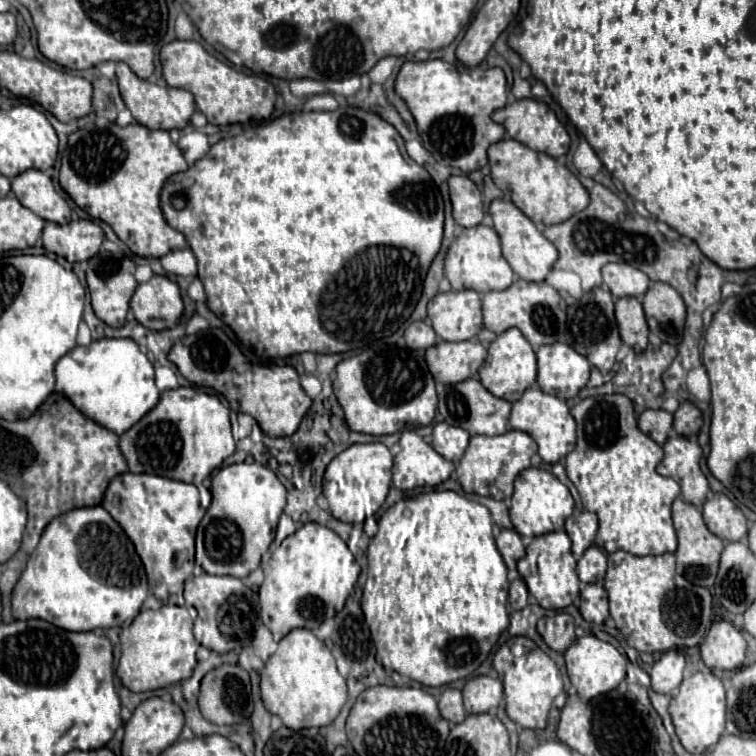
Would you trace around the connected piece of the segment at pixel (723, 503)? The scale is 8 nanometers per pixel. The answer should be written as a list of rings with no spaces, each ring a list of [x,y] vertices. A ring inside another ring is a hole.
[[[715,493],[703,505],[703,519],[709,531],[727,543],[747,537],[747,519],[743,511],[723,493]]]

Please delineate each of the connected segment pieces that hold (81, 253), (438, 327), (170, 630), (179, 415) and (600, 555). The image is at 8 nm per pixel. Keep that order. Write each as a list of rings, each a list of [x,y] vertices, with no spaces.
[[[77,219],[67,225],[45,223],[43,229],[45,249],[65,257],[69,263],[87,261],[97,255],[103,237],[103,229],[89,219]]]
[[[477,291],[439,293],[427,307],[435,333],[445,341],[467,341],[483,329],[481,295]]]
[[[163,605],[157,611],[143,609],[129,627],[119,635],[121,639],[121,659],[117,667],[117,677],[131,691],[155,691],[171,683],[179,683],[191,677],[195,667],[195,651],[199,643],[193,637],[195,613],[189,607]]]
[[[195,387],[163,391],[159,403],[119,437],[119,449],[129,465],[129,471],[161,475],[199,487],[205,477],[209,477],[229,455],[235,453],[230,411],[219,396]]]
[[[591,545],[577,563],[577,575],[583,583],[603,583],[607,571],[607,555]]]

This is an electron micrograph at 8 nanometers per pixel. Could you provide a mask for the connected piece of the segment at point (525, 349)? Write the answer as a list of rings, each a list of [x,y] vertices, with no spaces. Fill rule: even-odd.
[[[519,329],[503,331],[489,347],[489,357],[485,359],[483,367],[479,369],[479,377],[483,387],[487,387],[495,397],[507,399],[509,403],[515,403],[525,389],[533,387],[537,381],[537,359],[535,351],[529,345],[529,341],[523,337]]]

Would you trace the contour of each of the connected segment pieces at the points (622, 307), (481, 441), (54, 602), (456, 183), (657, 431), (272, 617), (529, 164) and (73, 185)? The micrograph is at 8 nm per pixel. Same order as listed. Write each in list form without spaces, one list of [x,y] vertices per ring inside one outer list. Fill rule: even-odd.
[[[623,297],[615,303],[615,317],[623,343],[631,345],[637,353],[647,349],[649,327],[641,303],[635,297]]]
[[[507,431],[505,435],[489,437],[489,435],[473,435],[469,447],[459,461],[455,473],[465,493],[477,493],[483,497],[491,497],[497,501],[509,499],[513,495],[513,477],[529,465],[529,459],[537,451],[537,443],[523,431]],[[507,469],[507,479],[497,479]]]
[[[81,507],[81,509],[71,509],[59,517],[55,517],[43,531],[41,535],[41,541],[37,545],[37,549],[31,553],[29,561],[27,561],[27,567],[21,575],[21,579],[17,581],[15,589],[13,589],[13,615],[15,619],[47,619],[49,623],[55,623],[57,627],[63,627],[67,631],[93,631],[93,629],[109,629],[109,627],[121,627],[123,621],[131,621],[139,611],[141,611],[141,605],[147,597],[147,577],[145,577],[145,569],[143,569],[143,563],[139,559],[139,555],[135,553],[135,547],[131,543],[131,539],[125,535],[125,531],[121,529],[121,525],[101,507]]]
[[[467,175],[449,177],[453,217],[461,227],[475,227],[483,219],[483,197]]]
[[[647,409],[639,415],[639,429],[649,435],[659,445],[669,437],[669,429],[673,425],[673,415],[663,409]]]
[[[305,523],[289,535],[269,559],[265,581],[258,591],[259,618],[269,627],[275,641],[281,641],[295,627],[313,629],[319,621],[335,617],[343,609],[357,577],[359,565],[347,543],[319,523]]]
[[[503,139],[489,147],[489,167],[495,185],[535,223],[563,223],[589,203],[587,189],[565,165],[559,165],[549,155],[523,147],[523,143],[515,139]]]
[[[109,123],[103,129],[105,129],[105,135],[97,133],[99,129],[93,129],[93,131],[77,129],[75,133],[69,135],[69,145],[61,157],[61,173],[59,173],[61,187],[91,217],[111,225],[115,235],[139,257],[163,257],[173,249],[185,249],[187,247],[185,237],[167,225],[159,205],[159,197],[161,197],[161,189],[165,181],[173,173],[181,173],[189,167],[181,149],[171,141],[169,131],[161,131],[161,129],[151,131],[139,123],[131,123],[127,127]]]

